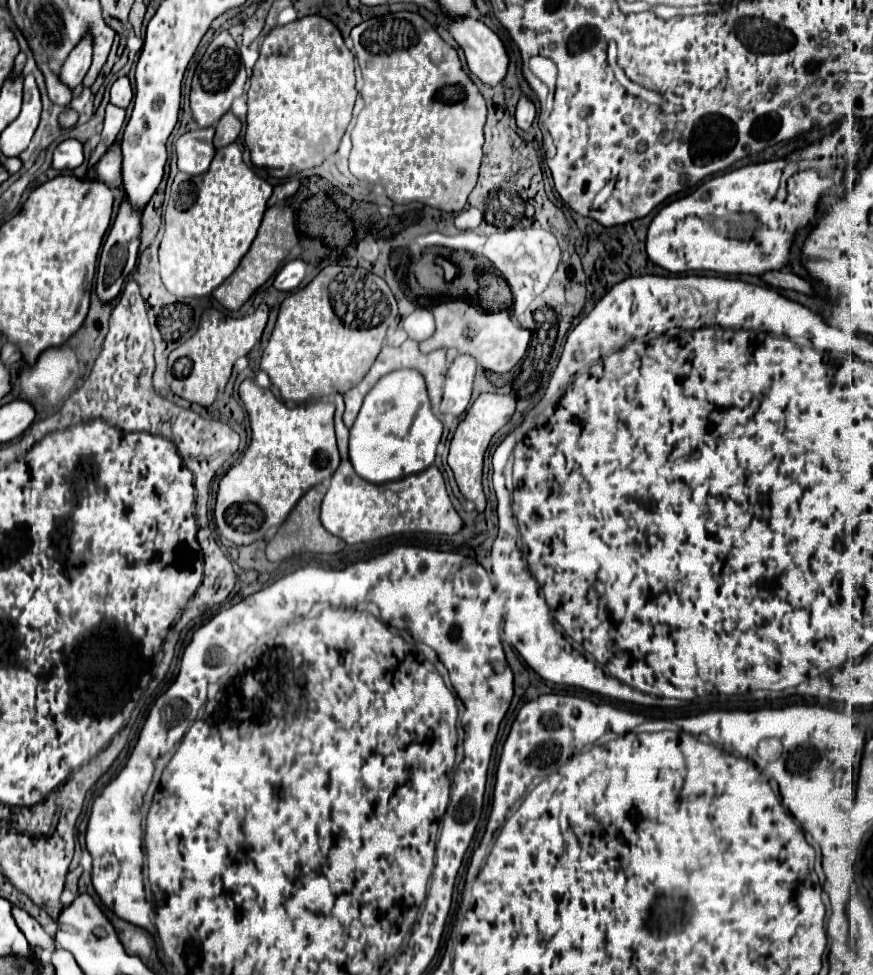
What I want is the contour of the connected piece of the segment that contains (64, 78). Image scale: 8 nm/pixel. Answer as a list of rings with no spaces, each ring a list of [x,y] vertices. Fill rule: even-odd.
[[[84,36],[84,40],[80,40],[80,44],[66,58],[66,62],[58,74],[60,82],[64,86],[68,86],[70,90],[80,86],[90,68],[90,60],[92,60],[92,40],[90,40],[90,36]]]

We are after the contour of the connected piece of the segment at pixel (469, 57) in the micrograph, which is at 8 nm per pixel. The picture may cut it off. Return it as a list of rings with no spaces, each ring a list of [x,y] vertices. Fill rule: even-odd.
[[[438,12],[446,28],[452,32],[454,40],[462,46],[466,54],[466,62],[472,74],[476,74],[486,86],[500,86],[508,72],[508,52],[502,40],[480,20],[468,18],[460,22],[444,20],[442,12]]]

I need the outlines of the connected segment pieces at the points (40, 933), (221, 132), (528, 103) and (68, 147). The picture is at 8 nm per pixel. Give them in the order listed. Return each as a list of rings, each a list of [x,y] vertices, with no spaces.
[[[12,906],[12,918],[14,918],[16,926],[24,932],[26,940],[28,940],[32,946],[38,946],[38,948],[42,948],[42,950],[54,952],[52,936],[46,934],[44,928],[42,928],[28,912],[24,912],[24,910],[18,908],[18,906]]]
[[[226,112],[226,114],[220,118],[218,126],[216,126],[214,146],[216,146],[216,148],[222,148],[222,146],[232,144],[232,142],[238,138],[240,128],[242,128],[240,120],[238,120],[238,118],[236,118],[232,112]]]
[[[522,94],[520,100],[518,100],[518,106],[516,106],[516,114],[514,114],[518,128],[522,128],[522,130],[530,130],[534,116],[536,116],[534,102],[532,102],[526,94]]]
[[[64,140],[56,146],[52,154],[52,168],[60,172],[74,170],[82,164],[82,144],[78,140]]]

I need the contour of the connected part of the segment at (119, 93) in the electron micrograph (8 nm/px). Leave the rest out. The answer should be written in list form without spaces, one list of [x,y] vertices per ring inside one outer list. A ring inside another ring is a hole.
[[[120,76],[112,88],[110,88],[110,102],[120,106],[120,108],[126,108],[132,100],[132,84],[128,80],[128,76]]]

